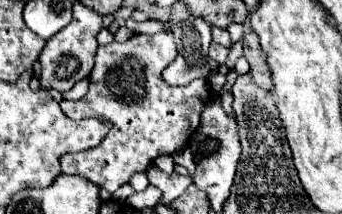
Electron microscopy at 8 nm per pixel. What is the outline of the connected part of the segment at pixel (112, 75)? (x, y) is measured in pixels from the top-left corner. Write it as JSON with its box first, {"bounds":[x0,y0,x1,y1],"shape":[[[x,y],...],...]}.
{"bounds":[61,32,209,192],"shape":[[[159,32],[159,34],[135,34],[131,40],[119,44],[111,42],[107,46],[97,48],[95,56],[95,68],[89,76],[89,90],[85,98],[81,100],[63,100],[61,110],[65,116],[71,120],[81,120],[81,118],[97,118],[103,122],[111,124],[111,130],[107,136],[101,140],[99,146],[87,148],[77,154],[63,154],[61,156],[61,174],[71,174],[71,176],[83,176],[91,180],[93,184],[105,188],[107,192],[115,192],[119,186],[127,184],[131,174],[135,172],[145,172],[153,160],[161,154],[173,154],[181,148],[185,148],[193,136],[193,132],[199,128],[199,114],[203,106],[209,100],[209,88],[207,80],[195,80],[187,86],[173,88],[165,86],[161,80],[161,70],[175,60],[175,40],[171,32]]]}

